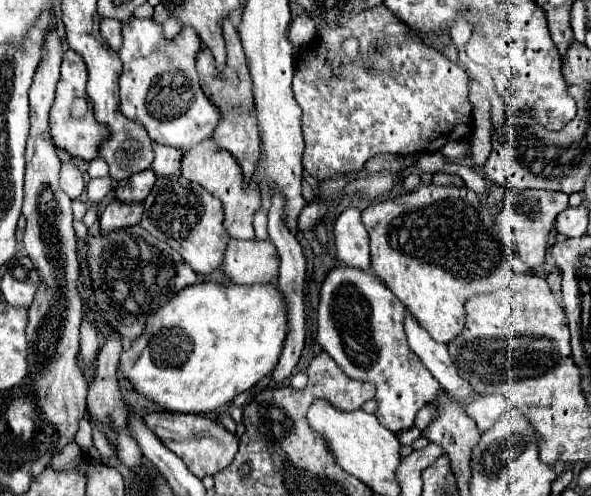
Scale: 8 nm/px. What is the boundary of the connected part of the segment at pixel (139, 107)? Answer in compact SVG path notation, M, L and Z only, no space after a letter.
M131 18L123 24L123 46L119 58L123 62L121 112L141 124L149 138L157 144L173 146L183 152L209 138L219 122L219 110L205 98L197 78L197 54L201 50L199 36L185 28L169 42L161 34L161 26L153 20Z

